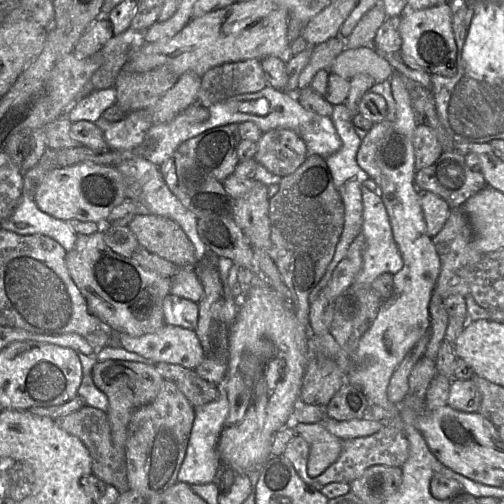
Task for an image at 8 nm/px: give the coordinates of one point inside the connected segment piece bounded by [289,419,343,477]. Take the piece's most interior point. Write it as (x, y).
(324, 448)

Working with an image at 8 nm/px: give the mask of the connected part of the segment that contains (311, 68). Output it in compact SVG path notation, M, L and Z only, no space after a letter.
M333 37L326 42L315 45L309 63L301 71L298 79L298 89L306 89L311 86L315 74L321 70L330 70L335 58L344 50L345 39Z

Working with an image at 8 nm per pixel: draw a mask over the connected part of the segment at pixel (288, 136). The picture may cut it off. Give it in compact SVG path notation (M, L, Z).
M291 129L264 132L257 145L256 161L280 177L293 173L308 157L304 140Z

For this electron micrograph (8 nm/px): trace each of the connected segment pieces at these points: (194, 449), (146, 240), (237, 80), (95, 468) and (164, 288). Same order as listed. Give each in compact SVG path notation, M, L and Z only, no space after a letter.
M225 382L218 385L217 388L218 397L215 400L194 407L195 419L190 432L185 457L177 475L177 482L184 482L189 485L215 482L220 463L217 444L229 411Z
M137 214L128 227L148 251L179 267L197 265L193 244L174 220L160 215Z
M260 60L225 63L208 70L201 77L197 102L208 108L236 95L263 90L267 84Z
M84 405L71 413L54 419L55 423L67 433L80 439L89 451L92 473L105 483L114 486L120 493L129 490L125 452L119 451L111 438L111 426L105 411Z
M104 229L90 234L76 235L75 246L65 256L66 267L75 285L85 298L89 311L107 323L117 333L138 337L152 333L163 327L162 304L170 294L171 277L166 277L141 267L136 261L112 251L104 241Z

